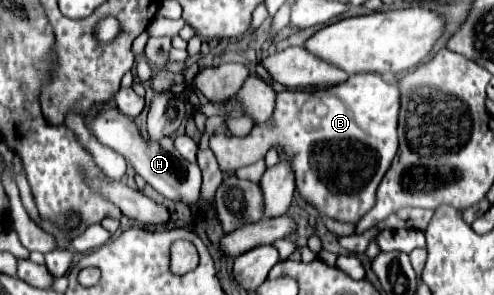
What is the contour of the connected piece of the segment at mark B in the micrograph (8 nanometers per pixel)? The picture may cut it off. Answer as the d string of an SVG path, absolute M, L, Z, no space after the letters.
M372 73L350 75L344 83L338 83L334 87L286 89L278 93L272 127L254 127L246 137L214 133L210 137L210 149L214 151L222 171L236 171L240 167L256 163L258 159L264 159L268 149L278 147L286 157L290 157L296 175L296 191L308 205L312 205L316 211L330 219L342 223L358 223L362 215L366 215L376 205L376 189L398 151L398 111L398 91L392 81Z

